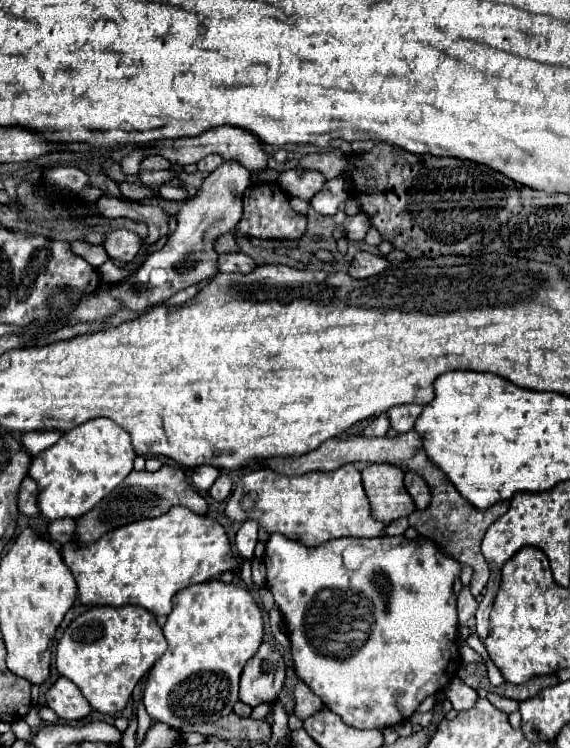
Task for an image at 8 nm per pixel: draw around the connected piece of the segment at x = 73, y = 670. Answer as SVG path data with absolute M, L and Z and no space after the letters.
M92 606L70 622L56 646L56 670L72 680L90 706L102 714L120 712L138 680L166 652L168 644L156 618L140 606Z

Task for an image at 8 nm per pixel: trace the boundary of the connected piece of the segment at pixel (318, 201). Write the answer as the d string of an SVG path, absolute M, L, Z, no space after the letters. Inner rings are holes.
M334 178L334 180L326 180L324 188L310 200L310 206L318 214L334 216L338 210L338 204L348 198L350 198L350 194L348 194L346 178Z

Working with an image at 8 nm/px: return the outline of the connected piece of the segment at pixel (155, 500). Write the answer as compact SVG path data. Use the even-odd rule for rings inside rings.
M164 464L158 472L146 472L146 470L136 472L134 470L98 506L94 506L88 514L78 518L78 522L76 522L78 528L74 532L74 542L78 540L78 542L84 542L84 546L88 546L88 544L96 542L100 536L104 536L106 532L112 532L120 526L136 522L136 520L162 516L172 506L186 506L196 514L206 514L206 510L208 510L206 500L192 488L192 484L188 484L186 474L180 466Z

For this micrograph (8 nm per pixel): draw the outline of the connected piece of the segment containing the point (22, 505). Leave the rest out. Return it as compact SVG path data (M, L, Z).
M24 478L18 490L18 510L26 516L38 514L38 488L32 478Z

